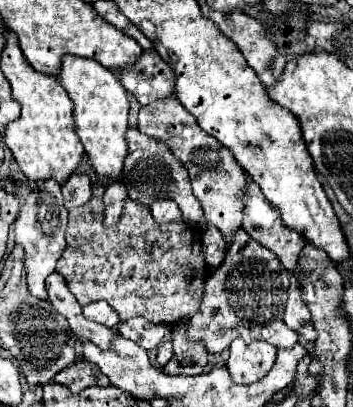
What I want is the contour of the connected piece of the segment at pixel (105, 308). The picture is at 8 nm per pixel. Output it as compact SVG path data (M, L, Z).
M95 302L95 304L87 304L83 308L83 314L89 320L95 320L99 324L105 324L109 328L115 328L119 324L119 316L111 310L111 306L107 302Z

